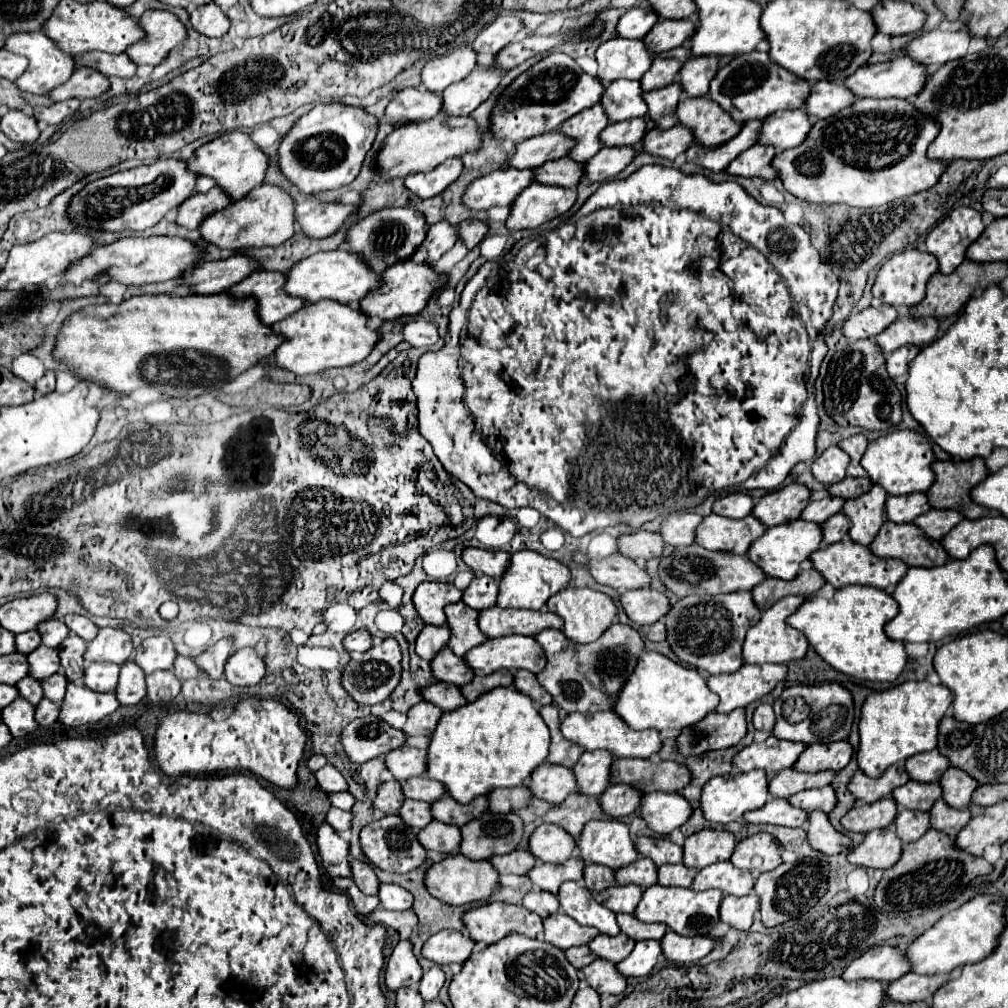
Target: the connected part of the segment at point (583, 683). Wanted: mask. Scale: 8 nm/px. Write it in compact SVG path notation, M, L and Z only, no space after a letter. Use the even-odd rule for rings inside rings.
M611 625L597 641L589 645L571 645L557 629L543 629L535 635L547 655L547 665L537 673L539 685L553 697L553 703L567 713L609 711L615 695L633 671L639 655L645 651L643 641L629 625Z

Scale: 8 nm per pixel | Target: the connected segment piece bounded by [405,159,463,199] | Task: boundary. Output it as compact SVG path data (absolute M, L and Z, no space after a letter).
M447 159L443 165L435 167L429 173L413 173L405 177L405 187L421 199L435 197L443 193L463 171L461 159Z

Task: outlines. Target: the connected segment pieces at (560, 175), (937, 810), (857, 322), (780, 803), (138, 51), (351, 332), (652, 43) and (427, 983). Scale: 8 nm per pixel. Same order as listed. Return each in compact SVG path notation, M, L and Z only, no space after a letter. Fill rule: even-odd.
M569 157L555 159L535 169L535 181L543 185L559 185L559 187L577 187L583 179L583 163L577 163Z
M937 799L929 811L929 817L931 817L931 829L937 829L949 837L955 837L971 819L971 813L969 809L953 809L953 807L947 807L941 799Z
M875 305L865 311L851 315L843 323L843 335L847 339L867 339L885 331L897 319L897 309L891 305Z
M769 799L761 809L749 811L743 815L745 823L771 823L781 827L801 827L807 821L807 811L791 807L787 799Z
M145 11L137 23L145 31L145 37L125 51L137 65L159 65L187 35L185 25L169 11Z
M331 299L307 303L295 315L273 325L277 333L287 337L287 341L275 351L279 367L297 375L309 375L331 367L349 367L361 363L379 341L379 331L369 329L367 321L369 317L359 307L343 305Z
M695 17L693 19L663 19L655 23L655 27L647 33L643 41L647 43L647 49L653 55L663 53L683 45L695 33L697 27L699 23Z
M431 967L427 973L423 973L417 991L423 997L423 1001L427 1003L427 1001L437 999L437 993L443 987L443 983L445 983L445 973L439 967Z

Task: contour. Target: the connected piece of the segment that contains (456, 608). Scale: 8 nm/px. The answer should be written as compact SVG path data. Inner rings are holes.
M453 603L445 607L447 615L447 627L451 629L451 637L447 647L457 655L463 657L469 649L475 645L487 641L487 637L481 633L477 625L477 611L467 607L465 603Z

